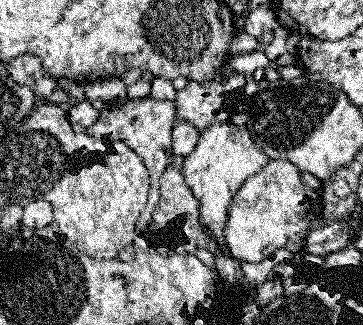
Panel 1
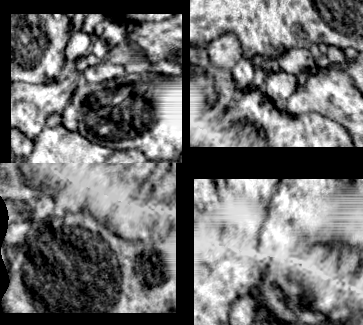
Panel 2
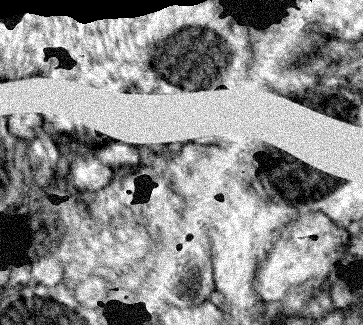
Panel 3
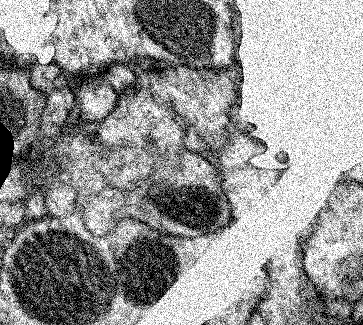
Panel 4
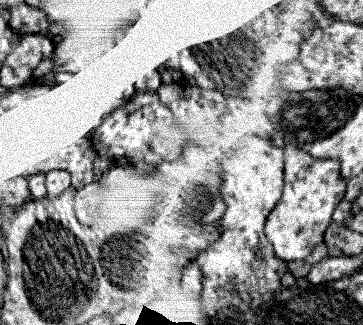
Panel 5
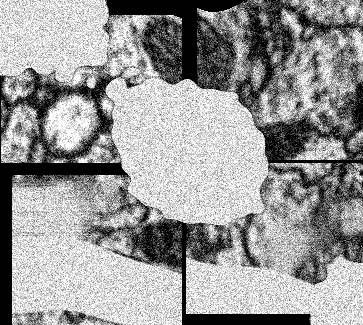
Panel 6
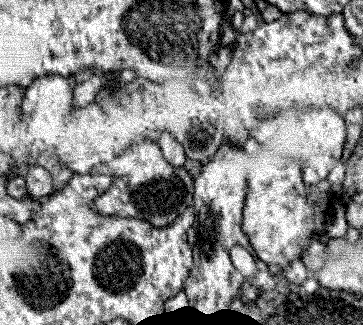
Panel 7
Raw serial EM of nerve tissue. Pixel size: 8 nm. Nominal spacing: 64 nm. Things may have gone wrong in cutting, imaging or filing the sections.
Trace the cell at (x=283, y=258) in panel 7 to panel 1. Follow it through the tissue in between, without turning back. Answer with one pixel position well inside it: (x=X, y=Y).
(x=272, y=213)

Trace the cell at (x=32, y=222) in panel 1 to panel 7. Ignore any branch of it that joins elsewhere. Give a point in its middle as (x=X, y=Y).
(x=39, y=182)

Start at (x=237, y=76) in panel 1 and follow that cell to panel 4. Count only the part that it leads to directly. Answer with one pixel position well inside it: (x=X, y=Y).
(x=199, y=100)

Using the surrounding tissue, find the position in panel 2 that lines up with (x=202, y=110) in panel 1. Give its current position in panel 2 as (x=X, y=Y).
(x=31, y=111)

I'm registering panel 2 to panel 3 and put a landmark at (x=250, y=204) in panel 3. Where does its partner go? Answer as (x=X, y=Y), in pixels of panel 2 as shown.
(x=66, y=151)

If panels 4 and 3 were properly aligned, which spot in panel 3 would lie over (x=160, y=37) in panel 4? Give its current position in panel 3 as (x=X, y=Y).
(x=177, y=80)

